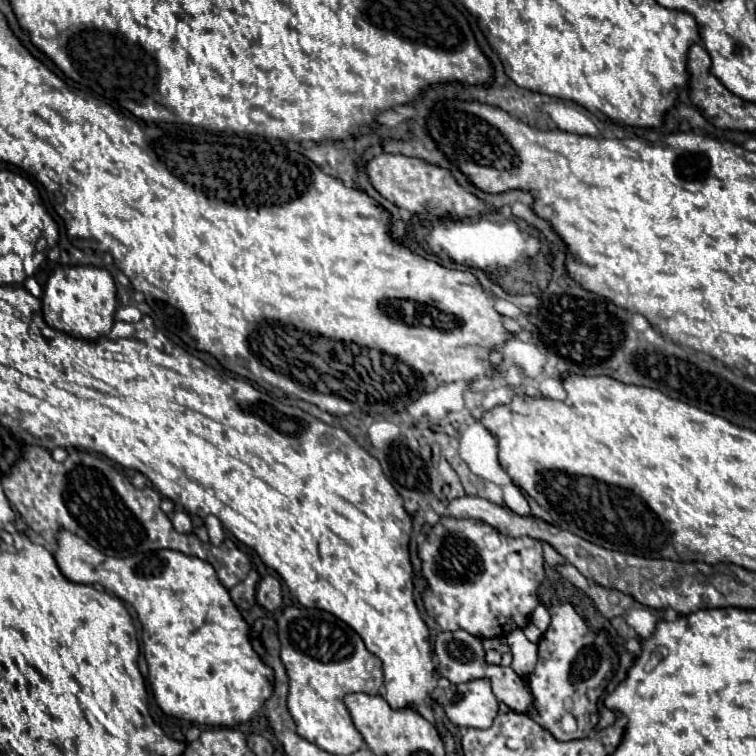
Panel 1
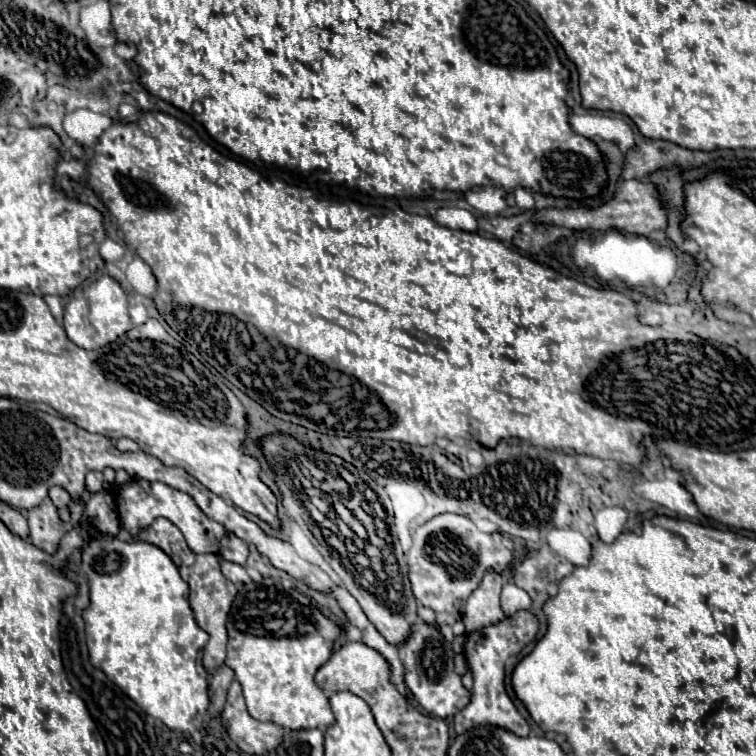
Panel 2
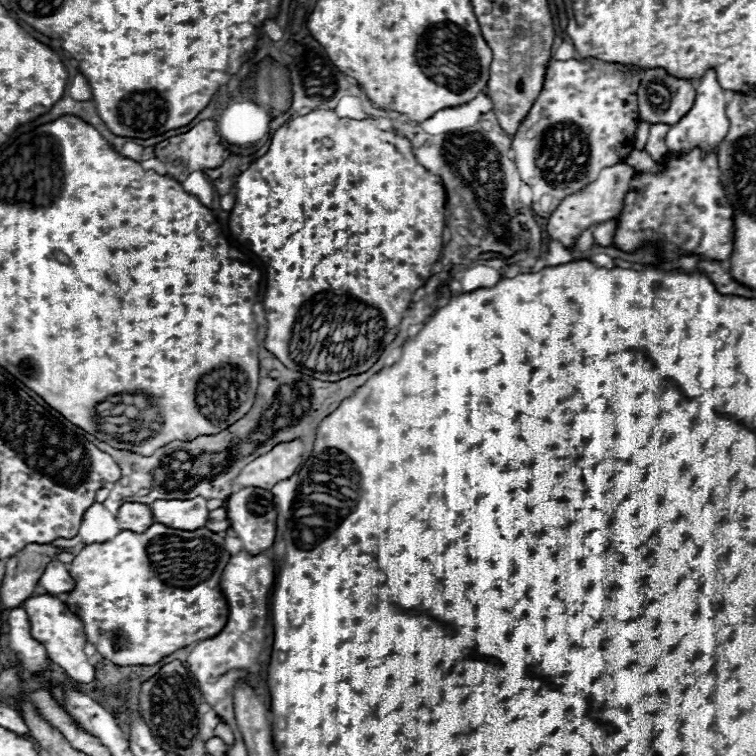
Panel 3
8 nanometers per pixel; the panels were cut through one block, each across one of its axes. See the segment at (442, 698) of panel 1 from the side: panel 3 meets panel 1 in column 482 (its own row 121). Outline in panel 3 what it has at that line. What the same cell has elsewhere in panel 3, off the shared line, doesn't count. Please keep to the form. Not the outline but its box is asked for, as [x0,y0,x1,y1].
[666,68,728,154]

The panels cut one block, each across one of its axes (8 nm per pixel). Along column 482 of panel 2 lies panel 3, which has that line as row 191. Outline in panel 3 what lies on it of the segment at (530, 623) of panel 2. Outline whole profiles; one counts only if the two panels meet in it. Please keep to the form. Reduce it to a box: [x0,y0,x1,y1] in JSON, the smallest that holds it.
[616,148,734,262]

